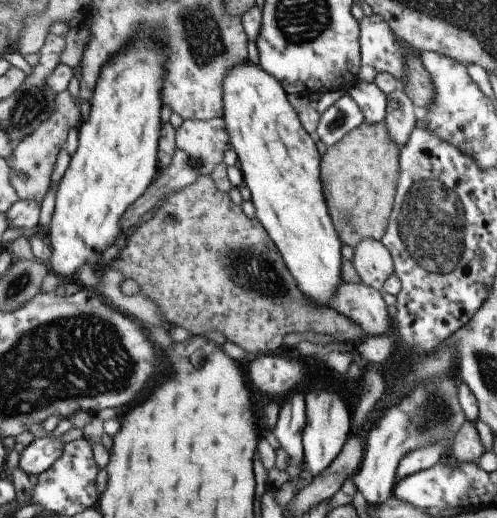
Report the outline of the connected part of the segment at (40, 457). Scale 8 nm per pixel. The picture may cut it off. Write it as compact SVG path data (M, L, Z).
M50 434L42 439L34 438L19 454L18 467L26 475L40 475L52 465L57 457L60 457L62 445L60 436L53 437Z

